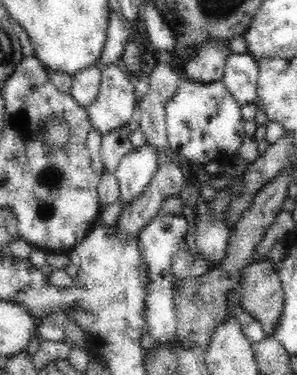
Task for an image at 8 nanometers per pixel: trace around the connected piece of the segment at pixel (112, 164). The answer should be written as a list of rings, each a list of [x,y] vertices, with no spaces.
[[[121,126],[102,136],[99,156],[105,172],[114,174],[123,158],[132,150],[131,135],[128,126]]]

